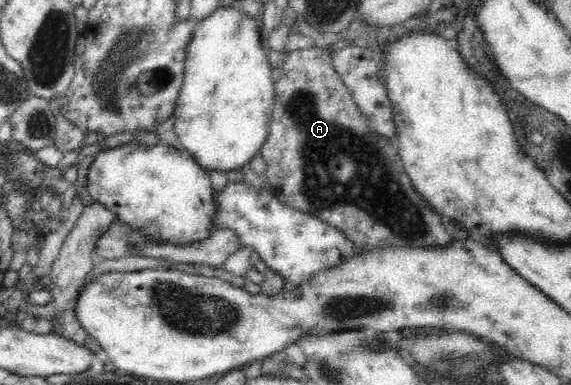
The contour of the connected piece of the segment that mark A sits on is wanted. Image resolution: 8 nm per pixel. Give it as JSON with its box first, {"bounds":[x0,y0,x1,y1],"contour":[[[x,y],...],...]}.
{"bounds":[257,44,452,252],"contour":[[[316,44],[309,48],[288,51],[285,55],[280,79],[275,83],[274,87],[275,101],[272,109],[272,120],[269,122],[265,141],[257,152],[267,166],[262,176],[266,181],[266,186],[272,190],[273,195],[283,205],[290,206],[295,210],[302,210],[302,213],[310,214],[328,225],[335,226],[337,230],[340,230],[355,244],[359,252],[368,252],[368,250],[374,250],[374,248],[446,248],[446,246],[450,246],[452,244],[452,236],[446,232],[447,223],[445,219],[440,214],[437,214],[436,210],[414,188],[404,168],[404,163],[399,159],[397,145],[390,141],[386,135],[380,135],[378,131],[374,131],[374,127],[370,125],[368,117],[358,110],[358,105],[352,98],[350,89],[348,89],[338,71],[334,69],[332,57],[330,56],[331,54],[327,52],[327,49],[321,48]]]}

